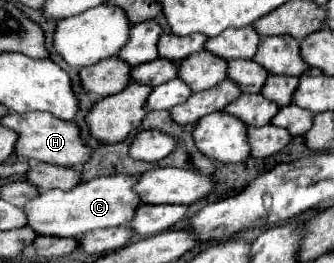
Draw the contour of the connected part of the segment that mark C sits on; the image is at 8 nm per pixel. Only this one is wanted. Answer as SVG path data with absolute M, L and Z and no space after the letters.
M108 175L96 177L92 181L84 181L70 191L62 189L46 189L40 191L34 199L28 199L24 211L28 217L28 227L36 231L36 235L50 235L50 237L74 237L96 229L107 229L126 225L140 205L140 197L132 191L136 183L136 175Z

